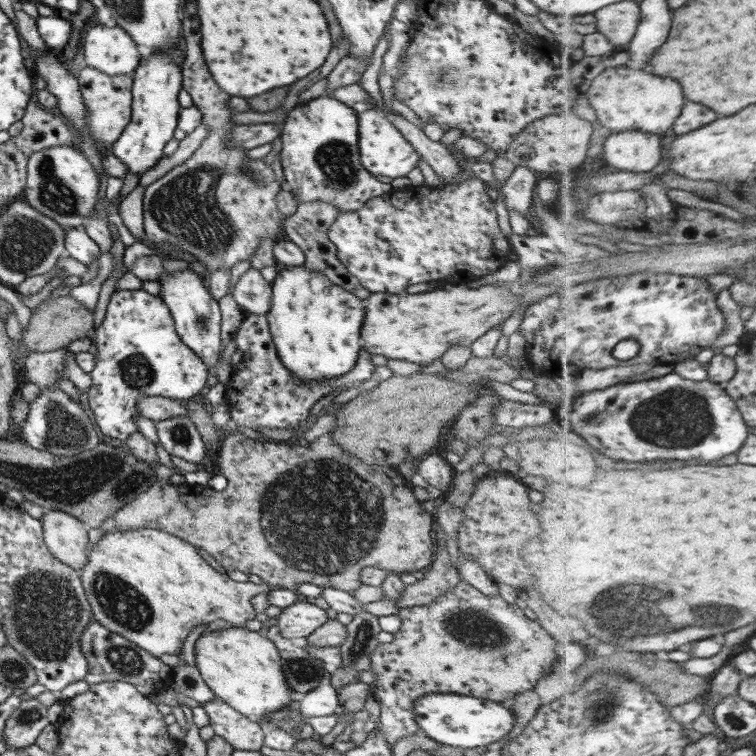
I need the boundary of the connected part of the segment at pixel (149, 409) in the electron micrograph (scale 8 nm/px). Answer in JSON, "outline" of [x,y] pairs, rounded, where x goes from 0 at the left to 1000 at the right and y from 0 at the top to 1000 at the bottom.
{"outline":[[[188,524],[181,529],[181,544],[184,549],[205,560],[225,556],[225,553],[250,553],[251,550],[246,537],[214,524]]]}

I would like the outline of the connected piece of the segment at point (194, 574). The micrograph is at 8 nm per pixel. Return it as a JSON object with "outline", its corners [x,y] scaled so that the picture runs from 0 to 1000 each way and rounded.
{"outline":[[[208,698],[167,700],[165,702],[156,700],[155,702],[138,705],[130,717],[122,725],[118,725],[115,745],[107,754],[104,763],[119,798],[123,819],[146,833],[146,836],[163,841],[167,847],[172,847],[172,849],[181,852],[185,857],[194,860],[198,865],[208,869],[214,868],[214,865],[238,865],[249,837],[263,827],[269,825],[272,828],[272,825],[275,827],[286,820],[298,820],[304,823],[307,829],[325,829],[328,821],[339,817],[339,810],[336,810],[331,794],[339,786],[357,783],[361,778],[361,775],[349,770],[347,772],[336,772],[331,769],[313,770],[312,767],[307,767],[299,758],[291,758],[280,751],[278,746],[272,745],[272,741],[262,731],[262,726],[255,720]]]}

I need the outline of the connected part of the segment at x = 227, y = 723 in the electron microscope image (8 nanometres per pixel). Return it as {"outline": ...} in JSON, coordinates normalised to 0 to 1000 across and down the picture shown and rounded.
{"outline":[[[286,921],[266,934],[275,943],[284,971],[296,975],[312,992],[344,993],[349,987],[353,966],[347,958],[331,952]]]}

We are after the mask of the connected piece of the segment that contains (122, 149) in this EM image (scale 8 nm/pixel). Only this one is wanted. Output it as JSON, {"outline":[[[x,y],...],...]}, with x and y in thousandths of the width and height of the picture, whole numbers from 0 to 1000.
{"outline":[[[245,66],[206,67],[176,93],[175,151],[173,160],[163,172],[153,189],[146,193],[146,201],[163,212],[171,228],[183,229],[201,222],[217,206],[217,193],[230,183],[235,155],[239,147],[235,122],[242,116],[239,83]]]}

